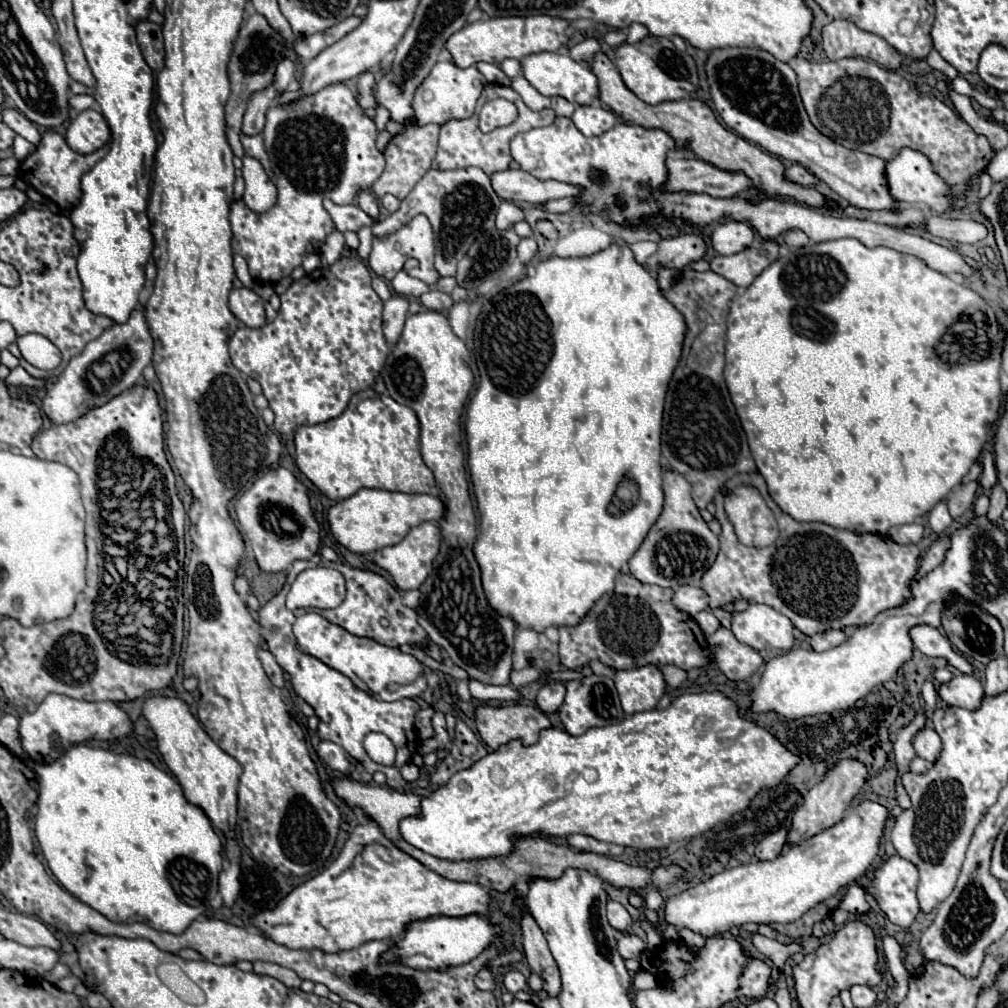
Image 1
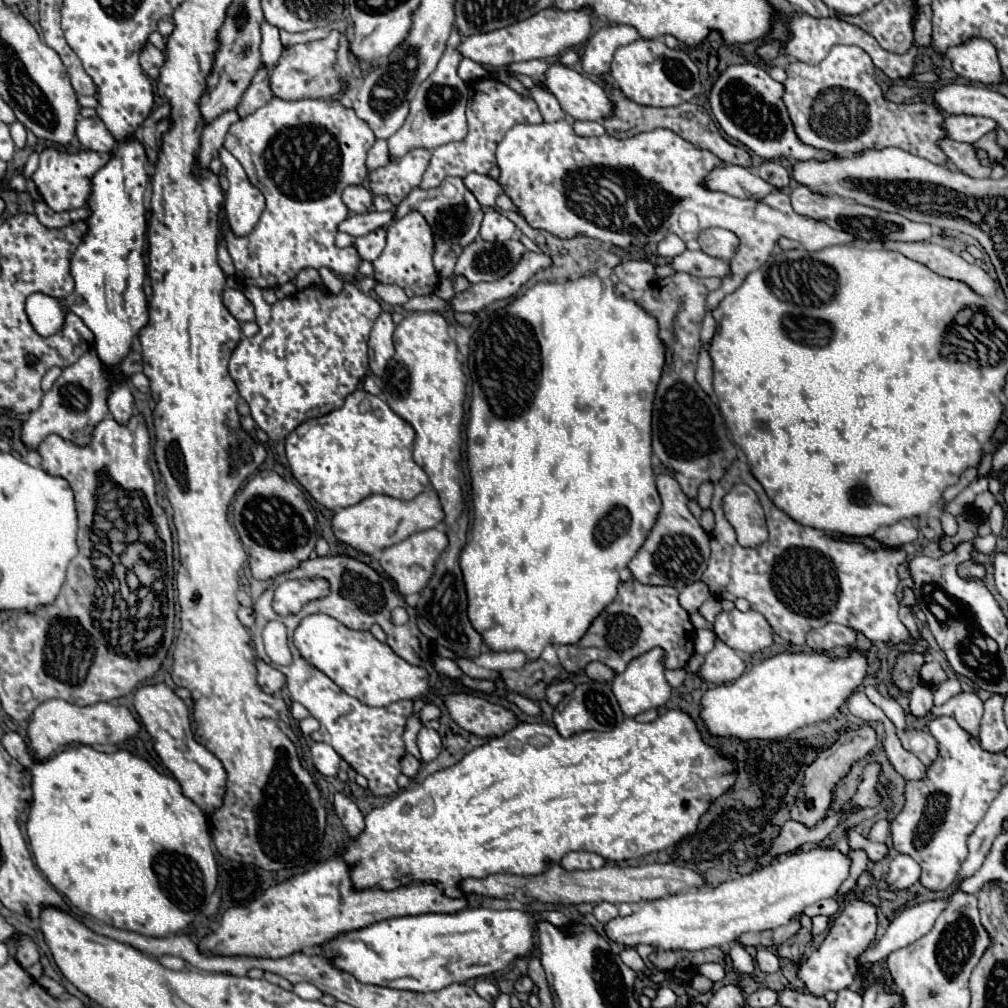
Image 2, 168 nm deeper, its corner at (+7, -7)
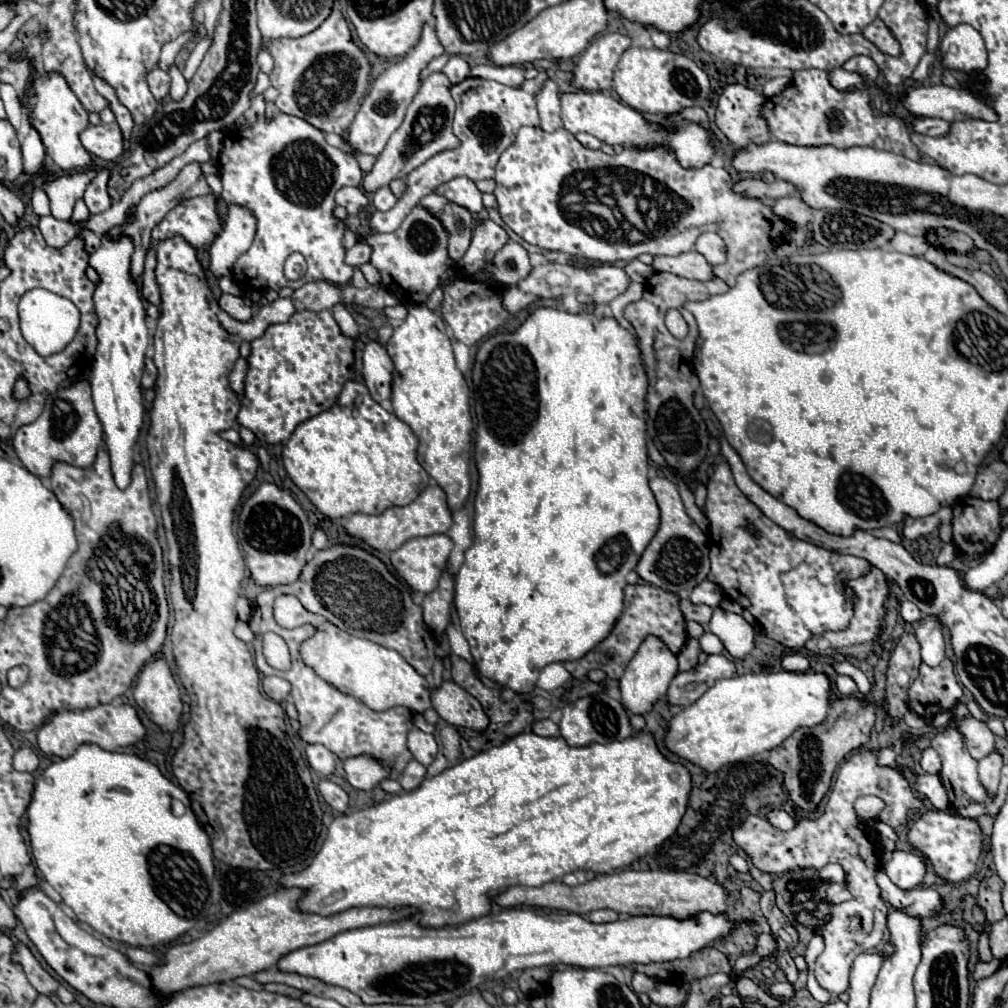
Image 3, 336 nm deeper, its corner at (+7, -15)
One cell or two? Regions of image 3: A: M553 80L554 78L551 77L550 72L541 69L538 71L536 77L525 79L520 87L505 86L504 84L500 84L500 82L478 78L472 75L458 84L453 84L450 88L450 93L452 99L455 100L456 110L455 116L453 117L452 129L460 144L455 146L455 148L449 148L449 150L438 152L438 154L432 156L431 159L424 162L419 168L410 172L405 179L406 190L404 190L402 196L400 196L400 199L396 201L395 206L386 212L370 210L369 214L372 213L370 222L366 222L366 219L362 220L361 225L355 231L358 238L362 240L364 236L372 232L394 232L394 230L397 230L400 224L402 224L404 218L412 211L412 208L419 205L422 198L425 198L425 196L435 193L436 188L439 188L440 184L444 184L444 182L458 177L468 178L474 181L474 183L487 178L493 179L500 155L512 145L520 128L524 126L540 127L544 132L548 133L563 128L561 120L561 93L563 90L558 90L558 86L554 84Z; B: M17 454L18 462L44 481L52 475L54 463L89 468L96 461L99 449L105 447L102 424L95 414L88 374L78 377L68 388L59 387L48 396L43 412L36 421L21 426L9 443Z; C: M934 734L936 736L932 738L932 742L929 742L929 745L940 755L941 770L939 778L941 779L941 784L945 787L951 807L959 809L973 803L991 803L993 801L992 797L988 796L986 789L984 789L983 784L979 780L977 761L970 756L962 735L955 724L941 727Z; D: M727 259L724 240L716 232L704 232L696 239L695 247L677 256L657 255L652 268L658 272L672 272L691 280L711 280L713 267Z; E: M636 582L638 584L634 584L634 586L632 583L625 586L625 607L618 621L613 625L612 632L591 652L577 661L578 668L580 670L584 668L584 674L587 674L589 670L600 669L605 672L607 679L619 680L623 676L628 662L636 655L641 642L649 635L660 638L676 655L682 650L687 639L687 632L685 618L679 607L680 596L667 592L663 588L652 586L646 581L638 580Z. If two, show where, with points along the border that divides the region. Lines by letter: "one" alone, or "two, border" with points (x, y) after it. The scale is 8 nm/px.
A: two, border (550, 76), (535, 96), (539, 126)
B: one
C: one
D: two, border (694, 249), (704, 258), (713, 266)
E: one

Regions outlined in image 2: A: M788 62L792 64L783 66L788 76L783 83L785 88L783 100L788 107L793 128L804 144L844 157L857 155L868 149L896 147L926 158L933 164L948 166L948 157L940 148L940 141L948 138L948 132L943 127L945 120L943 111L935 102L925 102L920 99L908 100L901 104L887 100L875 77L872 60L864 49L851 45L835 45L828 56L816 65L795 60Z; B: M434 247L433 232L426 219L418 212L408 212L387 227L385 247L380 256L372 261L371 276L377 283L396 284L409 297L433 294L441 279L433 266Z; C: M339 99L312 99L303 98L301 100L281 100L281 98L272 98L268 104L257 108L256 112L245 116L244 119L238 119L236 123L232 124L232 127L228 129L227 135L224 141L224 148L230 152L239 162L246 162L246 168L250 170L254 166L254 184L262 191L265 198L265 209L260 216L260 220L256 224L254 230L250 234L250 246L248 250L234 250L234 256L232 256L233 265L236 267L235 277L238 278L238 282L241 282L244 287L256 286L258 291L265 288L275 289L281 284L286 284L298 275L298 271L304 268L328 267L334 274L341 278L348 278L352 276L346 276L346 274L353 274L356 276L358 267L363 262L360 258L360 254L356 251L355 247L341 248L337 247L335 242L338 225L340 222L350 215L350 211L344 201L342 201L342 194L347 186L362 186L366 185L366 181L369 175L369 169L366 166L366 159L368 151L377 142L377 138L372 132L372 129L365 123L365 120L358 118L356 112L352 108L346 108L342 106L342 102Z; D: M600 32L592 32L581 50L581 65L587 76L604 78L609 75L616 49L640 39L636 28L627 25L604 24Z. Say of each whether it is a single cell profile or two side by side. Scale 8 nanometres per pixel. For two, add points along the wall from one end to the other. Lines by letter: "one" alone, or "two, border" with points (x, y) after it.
A: one
B: one
C: one
D: one

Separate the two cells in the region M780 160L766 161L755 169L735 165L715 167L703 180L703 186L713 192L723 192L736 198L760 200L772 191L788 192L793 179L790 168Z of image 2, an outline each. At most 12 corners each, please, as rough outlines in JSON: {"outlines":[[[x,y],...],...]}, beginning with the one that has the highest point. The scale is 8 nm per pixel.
{"outlines":[[[780,160],[766,161],[755,173],[774,186],[788,192],[793,179],[790,168]],[[715,167],[703,180],[713,192],[760,200],[775,191],[754,169]]]}

